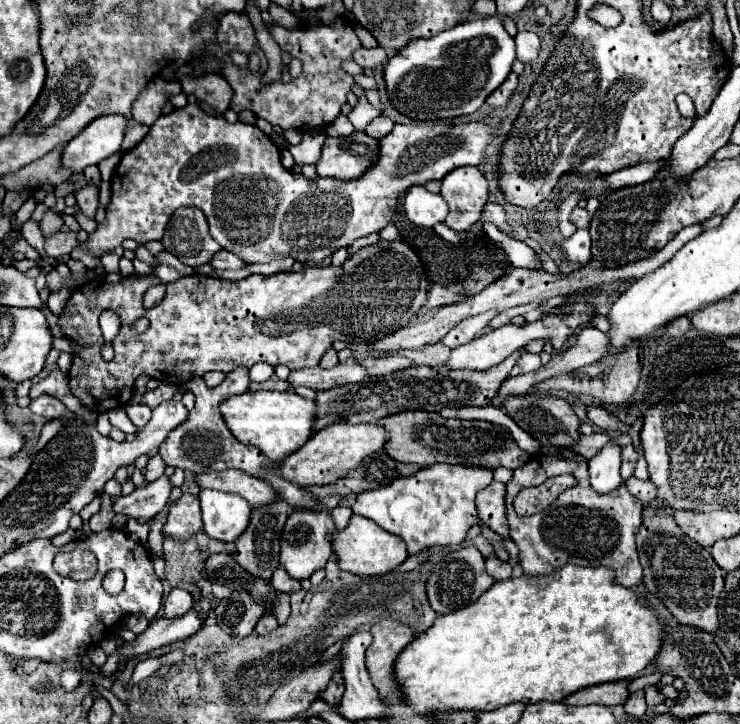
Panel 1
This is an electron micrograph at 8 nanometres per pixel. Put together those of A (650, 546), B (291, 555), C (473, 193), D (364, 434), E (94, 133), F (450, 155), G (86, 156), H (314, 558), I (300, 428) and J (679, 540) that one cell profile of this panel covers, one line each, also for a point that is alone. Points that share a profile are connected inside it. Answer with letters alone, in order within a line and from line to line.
A J
B H
C
D
E G
F
I

